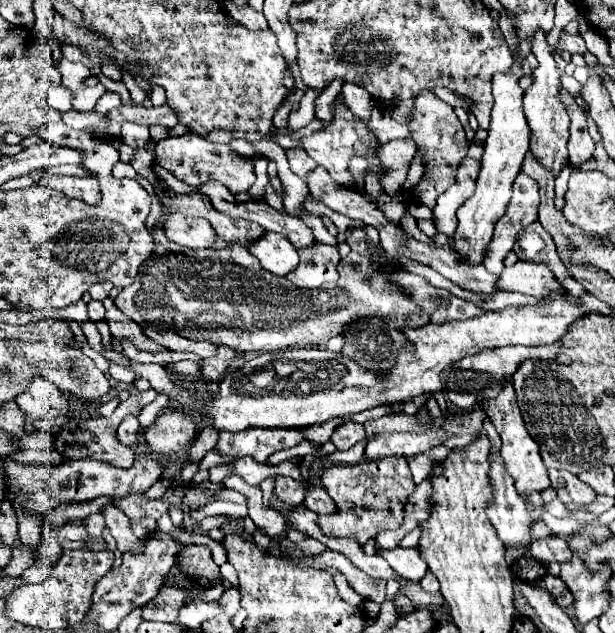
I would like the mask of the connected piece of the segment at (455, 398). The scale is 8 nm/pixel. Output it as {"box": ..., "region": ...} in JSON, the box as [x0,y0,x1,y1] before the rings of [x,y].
{"box":[444,342,562,410],"region":[[[562,342],[552,344],[552,346],[540,346],[540,348],[522,348],[522,346],[510,346],[510,348],[500,348],[494,350],[498,362],[490,362],[490,352],[482,352],[478,356],[472,356],[472,360],[464,358],[460,362],[454,362],[446,372],[444,372],[444,392],[448,396],[448,400],[458,408],[458,410],[470,410],[476,402],[482,402],[484,398],[494,398],[496,394],[500,394],[500,382],[504,382],[504,378],[510,378],[520,362],[524,362],[526,358],[542,358],[542,360],[552,360],[558,352],[560,352]]]}

